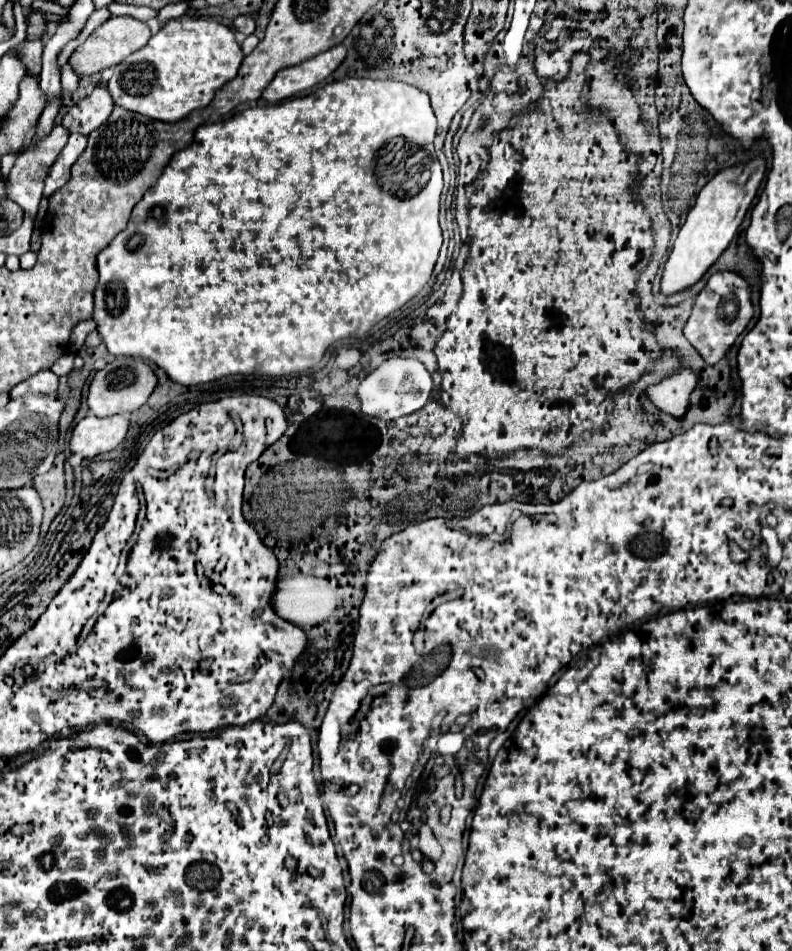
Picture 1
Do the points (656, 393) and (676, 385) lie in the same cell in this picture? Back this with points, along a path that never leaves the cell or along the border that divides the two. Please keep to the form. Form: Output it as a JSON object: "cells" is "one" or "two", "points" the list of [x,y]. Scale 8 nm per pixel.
{"cells":"one","points":[[666,389]]}

